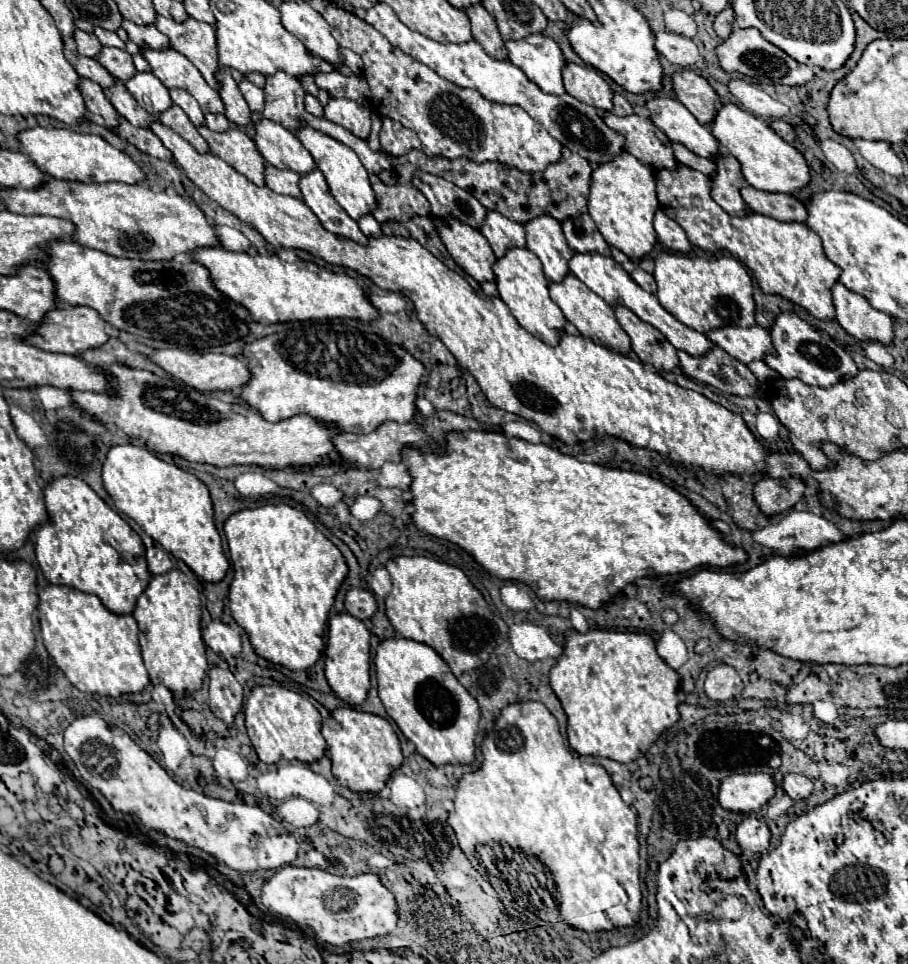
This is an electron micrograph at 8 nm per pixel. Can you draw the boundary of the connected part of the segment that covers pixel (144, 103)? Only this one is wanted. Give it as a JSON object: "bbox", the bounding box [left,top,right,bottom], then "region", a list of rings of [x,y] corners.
{"bbox":[124,72,172,118],"region":[[[138,72],[124,86],[136,98],[136,102],[142,108],[146,108],[154,118],[158,118],[164,110],[168,110],[172,106],[168,88],[150,72]]]}

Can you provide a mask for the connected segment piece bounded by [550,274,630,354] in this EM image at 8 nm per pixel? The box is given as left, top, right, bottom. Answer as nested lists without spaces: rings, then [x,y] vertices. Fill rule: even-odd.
[[[568,274],[562,282],[552,282],[550,284],[550,298],[558,304],[558,308],[562,310],[562,314],[566,316],[568,322],[572,322],[578,332],[586,338],[592,338],[600,344],[604,344],[606,348],[612,348],[620,354],[626,354],[630,352],[630,338],[628,334],[620,328],[616,316],[614,316],[614,310],[612,306],[608,306],[600,296],[596,296],[586,284],[582,284],[574,274]]]

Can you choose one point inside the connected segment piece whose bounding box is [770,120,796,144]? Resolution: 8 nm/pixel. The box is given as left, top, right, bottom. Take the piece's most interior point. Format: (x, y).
(784, 130)

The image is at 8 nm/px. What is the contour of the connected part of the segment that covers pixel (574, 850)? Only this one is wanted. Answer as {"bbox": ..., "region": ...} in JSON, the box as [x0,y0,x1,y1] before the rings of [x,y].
{"bbox":[448,702,642,932],"region":[[[516,702],[506,706],[494,730],[482,742],[482,754],[482,766],[472,774],[464,774],[458,782],[454,812],[448,818],[462,852],[482,878],[488,880],[500,896],[510,892],[514,902],[518,902],[518,888],[512,888],[506,878],[520,874],[522,852],[532,854],[552,870],[556,884],[556,922],[562,920],[584,932],[636,924],[642,912],[636,814],[620,798],[610,774],[602,766],[582,762],[566,748],[558,720],[540,702]]]}

